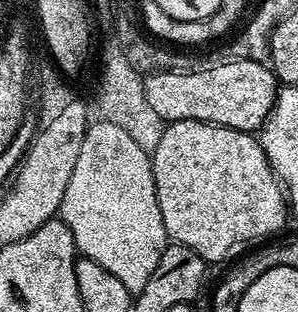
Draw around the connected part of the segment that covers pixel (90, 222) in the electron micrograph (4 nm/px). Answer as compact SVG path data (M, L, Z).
M104 119L87 127L58 216L69 227L76 250L137 294L157 271L169 238L155 194L151 158L121 127Z

